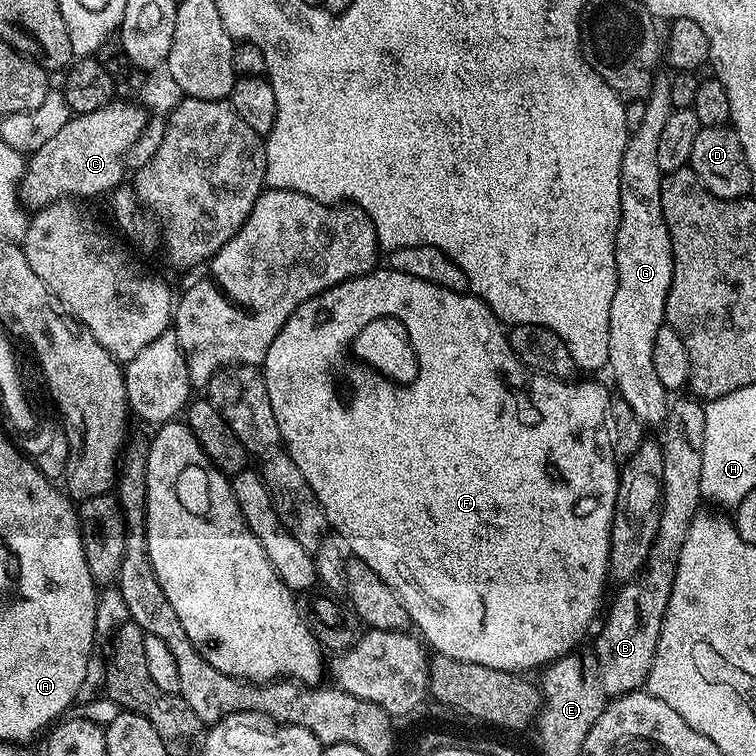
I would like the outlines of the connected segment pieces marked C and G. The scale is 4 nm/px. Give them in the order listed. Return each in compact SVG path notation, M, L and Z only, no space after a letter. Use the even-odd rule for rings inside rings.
M120 98L113 99L102 110L90 110L73 115L47 142L42 142L38 150L27 157L24 177L20 180L20 195L23 203L29 209L39 210L47 204L56 204L69 198L84 198L80 196L100 196L111 194L125 183L125 156L131 147L138 142L145 128L150 124L150 116L139 103L123 104Z
M657 75L652 92L643 101L644 113L640 116L640 125L635 125L629 135L628 145L622 154L622 174L620 175L620 225L616 235L616 289L614 302L610 302L610 350L608 351L607 367L612 368L612 380L616 383L619 399L630 406L630 410L645 426L663 425L668 417L670 393L658 382L658 374L654 374L654 338L658 338L658 330L665 327L664 311L666 298L672 281L674 258L670 230L666 226L666 218L662 214L662 190L660 181L662 173L658 166L658 141L670 114L674 110L670 102L669 77Z

